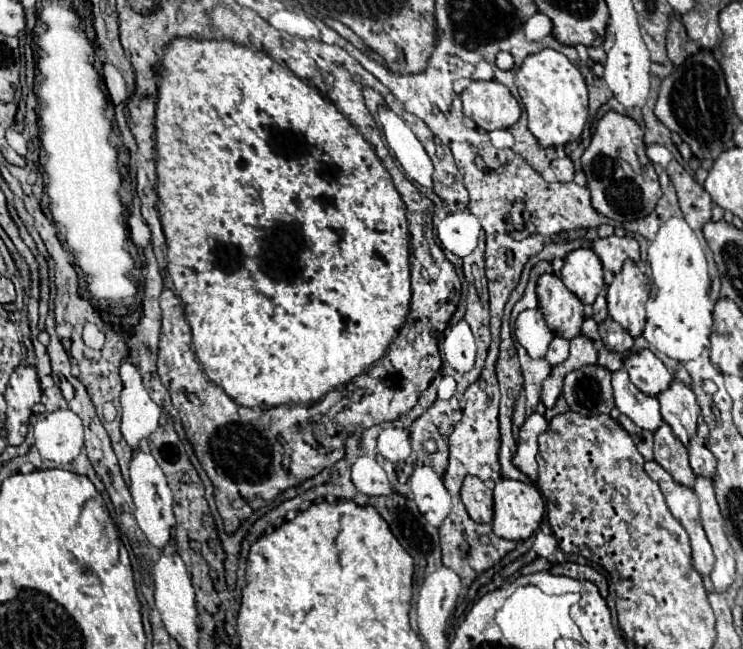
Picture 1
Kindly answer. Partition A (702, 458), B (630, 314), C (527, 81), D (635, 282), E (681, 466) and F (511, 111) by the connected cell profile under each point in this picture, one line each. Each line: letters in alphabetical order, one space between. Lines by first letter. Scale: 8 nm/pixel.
A
B D
C
E
F

